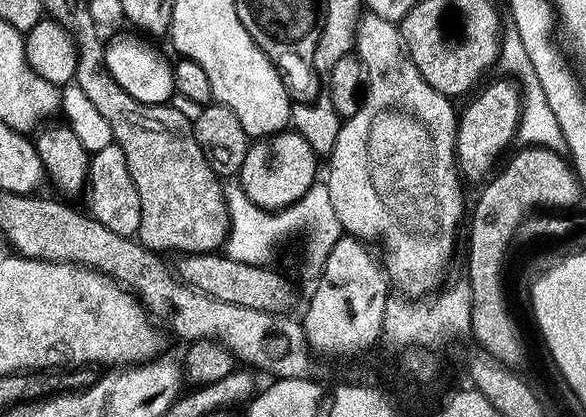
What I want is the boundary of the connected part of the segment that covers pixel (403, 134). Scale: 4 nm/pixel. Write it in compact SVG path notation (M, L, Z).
M372 27L372 31L356 31L356 35L364 35L364 51L368 51L368 43L372 43L372 47L376 47L376 51L372 51L372 55L368 55L368 63L372 63L372 99L364 99L367 101L368 107L360 104L364 111L357 107L341 122L340 130L344 132L344 135L338 133L340 143L334 141L334 149L332 150L336 159L330 155L327 156L328 176L326 176L326 182L329 187L330 205L334 207L334 213L337 214L340 226L347 234L353 235L355 239L362 239L369 245L380 243L381 249L384 250L384 255L382 254L384 269L388 273L391 286L397 292L409 297L424 297L435 292L441 286L440 270L451 261L452 254L456 251L456 234L460 231L460 222L463 219L465 222L466 219L464 191L460 188L462 176L456 162L458 111L452 99L444 103L444 100L449 96L443 95L440 99L436 99L436 95L432 95L435 89L432 88L428 91L431 87L430 84L424 87L427 82L418 71L412 71L412 67L408 67L408 63L404 63L404 59L400 59L400 51L384 51L384 47L380 47L380 43L384 43L384 31L376 31L376 27Z

